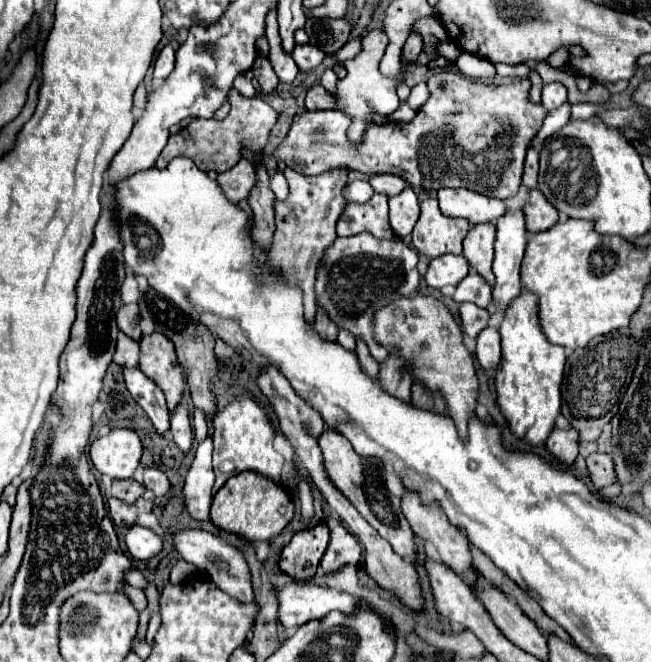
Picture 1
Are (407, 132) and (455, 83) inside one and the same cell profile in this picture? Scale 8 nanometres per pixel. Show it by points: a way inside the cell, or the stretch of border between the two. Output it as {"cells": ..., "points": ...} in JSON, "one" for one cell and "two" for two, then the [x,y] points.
{"cells":"one","points":[[432,126],[449,93]]}

